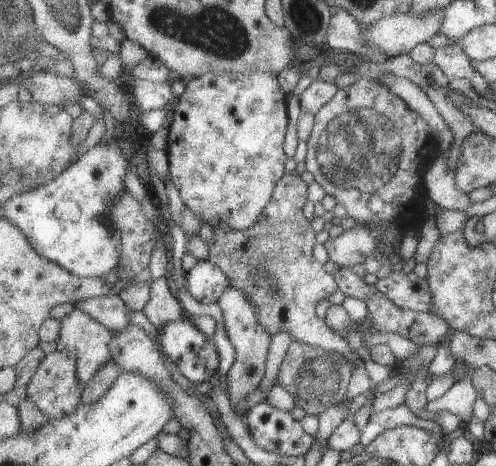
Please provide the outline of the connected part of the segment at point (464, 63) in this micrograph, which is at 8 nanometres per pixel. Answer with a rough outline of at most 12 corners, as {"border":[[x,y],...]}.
{"border":[[461,42],[436,49],[433,62],[450,80],[477,74]]}

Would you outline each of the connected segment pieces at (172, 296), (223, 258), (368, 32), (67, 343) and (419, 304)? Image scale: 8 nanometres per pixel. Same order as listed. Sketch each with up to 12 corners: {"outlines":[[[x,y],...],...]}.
{"outlines":[[[168,275],[154,280],[143,313],[157,330],[186,318]],[[286,173],[253,226],[207,260],[270,335],[363,362],[315,314],[338,282],[314,255],[308,188]],[[444,8],[397,13],[364,39],[390,57],[408,55],[439,34]],[[77,308],[57,348],[78,360],[85,386],[113,361],[114,331]],[[391,272],[374,285],[404,309],[429,313],[427,277]]]}

